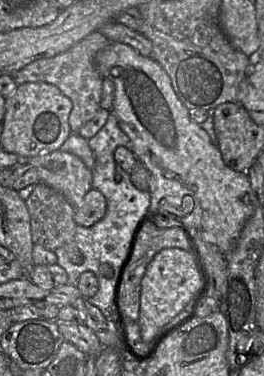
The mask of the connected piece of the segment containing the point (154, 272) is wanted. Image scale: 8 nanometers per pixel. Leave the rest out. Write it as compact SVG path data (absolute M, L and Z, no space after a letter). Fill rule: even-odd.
M178 248L159 251L148 264L141 281L139 336L144 351L150 351L161 331L176 319L201 286L193 256Z

